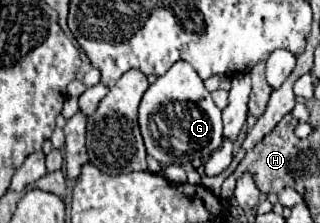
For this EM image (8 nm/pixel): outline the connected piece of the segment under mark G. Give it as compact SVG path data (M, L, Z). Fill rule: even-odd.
M177 61L165 75L157 77L157 81L149 85L139 105L139 127L147 155L155 157L163 167L183 163L185 159L207 161L223 141L221 111L215 107L211 93L205 89L197 71L185 61ZM163 137L167 137L171 149L161 147Z

